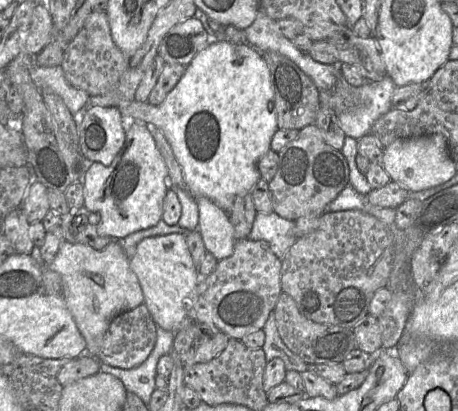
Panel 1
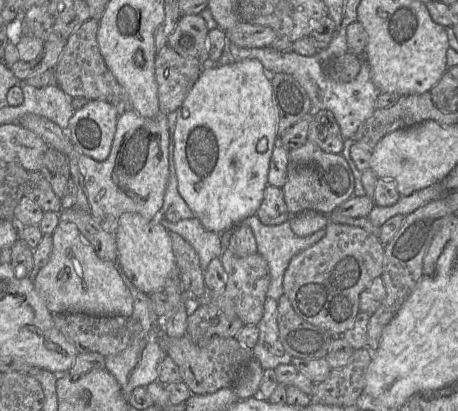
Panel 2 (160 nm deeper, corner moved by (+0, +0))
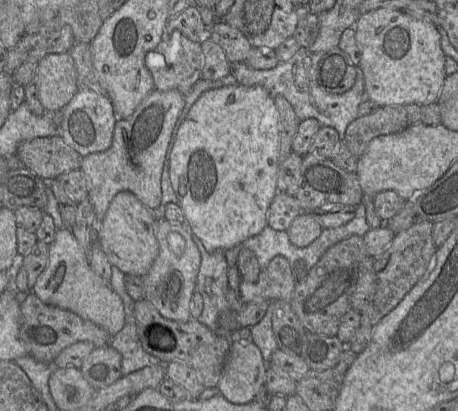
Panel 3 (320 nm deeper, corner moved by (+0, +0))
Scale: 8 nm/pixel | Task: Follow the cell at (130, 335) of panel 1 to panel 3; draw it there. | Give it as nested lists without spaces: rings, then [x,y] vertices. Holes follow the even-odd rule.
[[[28,292],[20,305],[20,339],[25,344],[29,355],[37,361],[51,364],[68,346],[82,341],[97,346],[110,345],[111,336],[97,324],[83,319],[77,314],[53,305],[43,303],[33,292]]]

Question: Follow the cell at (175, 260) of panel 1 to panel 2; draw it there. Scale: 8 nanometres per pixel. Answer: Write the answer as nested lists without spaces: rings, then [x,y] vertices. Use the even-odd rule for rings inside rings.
[[[134,212],[122,214],[115,233],[117,261],[126,277],[143,293],[163,292],[167,282],[178,276],[170,232],[158,220]]]

